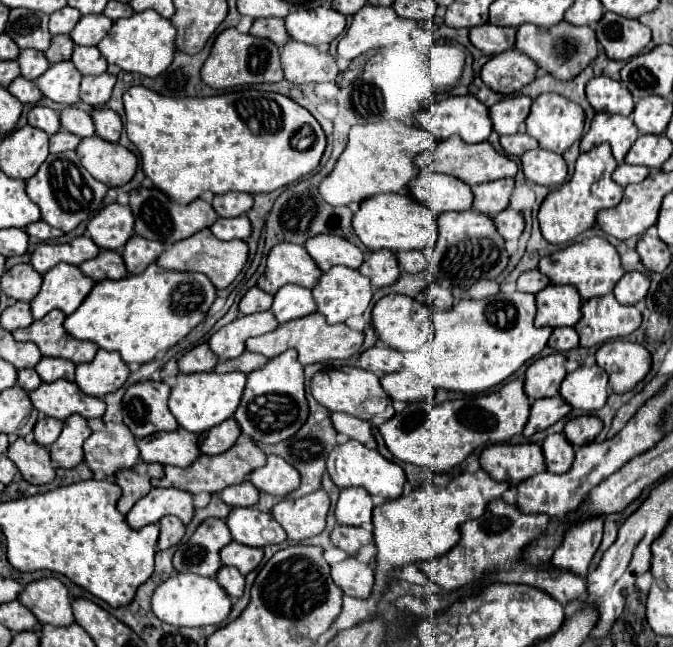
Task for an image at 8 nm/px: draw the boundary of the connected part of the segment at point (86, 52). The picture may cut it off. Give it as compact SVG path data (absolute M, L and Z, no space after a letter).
M75 46L71 62L75 68L85 74L103 74L107 70L107 60L99 54L97 46Z

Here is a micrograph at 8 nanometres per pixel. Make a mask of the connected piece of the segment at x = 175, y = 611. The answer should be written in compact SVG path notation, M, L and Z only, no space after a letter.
M179 572L169 576L163 584L157 586L153 594L153 612L157 618L161 618L167 624L175 626L209 626L223 622L231 612L231 598L229 594L219 586L215 578L195 576L189 572Z

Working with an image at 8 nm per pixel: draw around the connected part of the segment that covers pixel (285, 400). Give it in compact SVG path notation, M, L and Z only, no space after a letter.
M287 350L269 360L263 368L247 376L247 386L241 396L241 404L235 412L235 420L243 434L261 444L277 444L291 438L303 422L307 422L309 404L305 398L303 366L297 360L295 350Z

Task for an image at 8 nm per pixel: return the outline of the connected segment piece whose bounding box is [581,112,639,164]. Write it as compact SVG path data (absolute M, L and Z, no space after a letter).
M595 114L589 132L581 138L581 152L589 152L591 148L609 142L613 148L615 160L621 164L633 142L637 140L639 132L629 116L619 114Z

